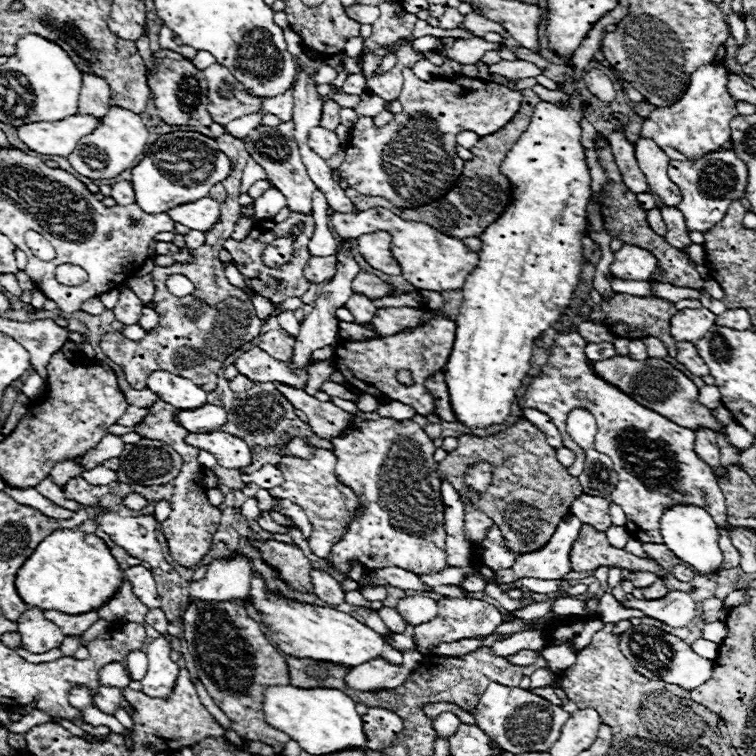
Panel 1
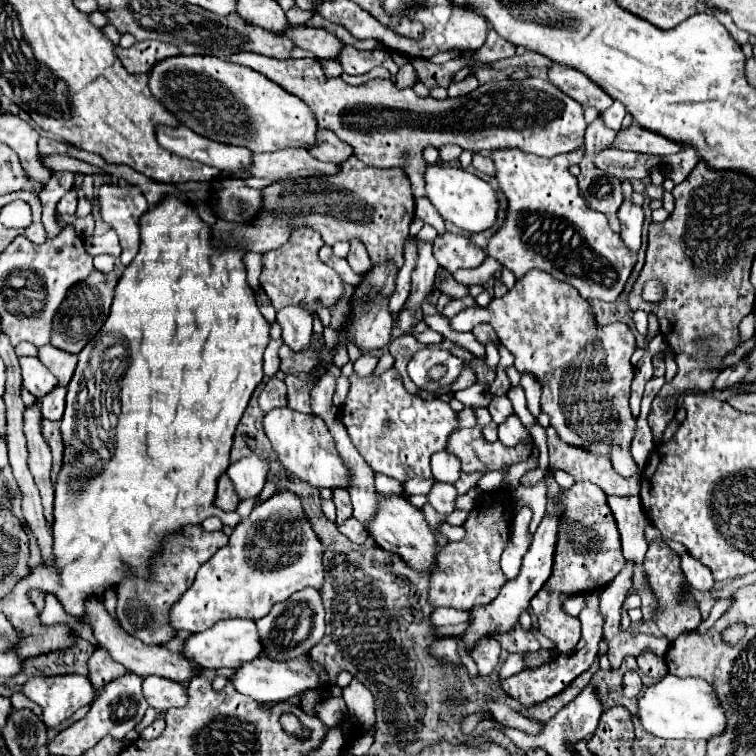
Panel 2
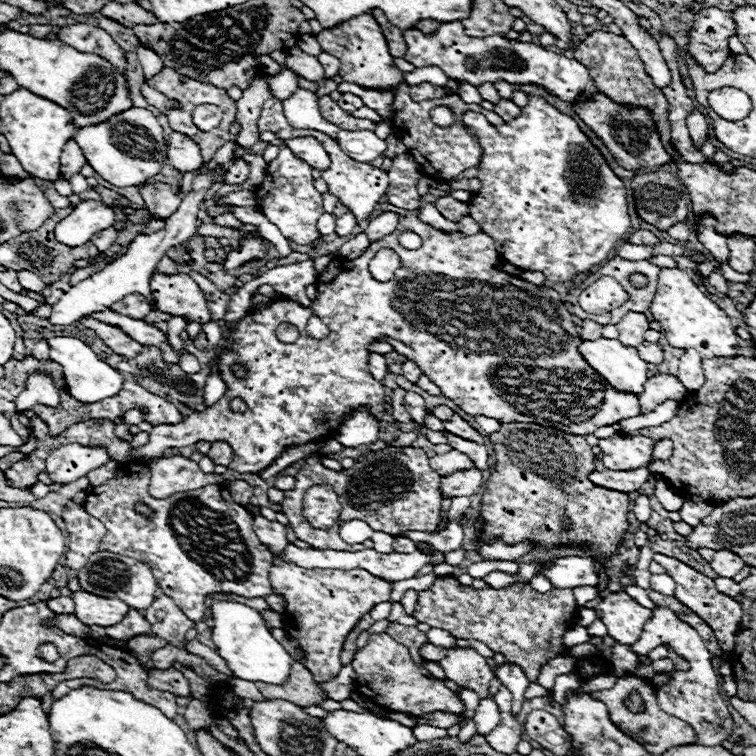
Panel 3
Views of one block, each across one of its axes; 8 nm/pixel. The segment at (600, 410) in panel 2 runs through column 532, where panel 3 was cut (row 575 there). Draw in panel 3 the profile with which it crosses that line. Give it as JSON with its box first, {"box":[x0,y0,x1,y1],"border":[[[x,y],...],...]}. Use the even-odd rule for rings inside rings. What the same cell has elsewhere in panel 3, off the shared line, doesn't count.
{"box":[254,514,392,682],"border":[[[262,514],[254,516],[254,532],[260,542],[274,554],[274,564],[270,568],[270,582],[274,592],[284,596],[284,630],[294,636],[304,652],[302,664],[312,672],[316,682],[328,682],[338,676],[342,642],[356,626],[356,622],[368,614],[376,604],[386,602],[392,592],[392,582],[376,578],[374,574],[354,568],[354,570],[322,570],[322,568],[300,568],[296,564],[284,562],[278,554],[288,546],[284,526],[276,520],[266,520]]]}

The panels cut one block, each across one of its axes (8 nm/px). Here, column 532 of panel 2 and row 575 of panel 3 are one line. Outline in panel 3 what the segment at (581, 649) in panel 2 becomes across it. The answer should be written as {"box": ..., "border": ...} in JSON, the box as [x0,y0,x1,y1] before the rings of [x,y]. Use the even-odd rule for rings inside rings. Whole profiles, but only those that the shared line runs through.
{"box":[654,554,742,654],"border":[[[654,554],[654,560],[666,568],[666,574],[672,576],[672,580],[676,582],[676,590],[674,590],[674,596],[684,604],[688,606],[692,612],[696,612],[716,634],[716,638],[720,640],[722,644],[722,652],[726,654],[732,654],[735,646],[735,633],[740,628],[740,618],[742,618],[742,608],[740,604],[730,598],[730,596],[724,596],[716,590],[714,586],[714,580],[700,574],[698,570],[686,566],[684,562],[676,560],[676,558],[670,558],[670,556],[664,556],[664,554]]]}

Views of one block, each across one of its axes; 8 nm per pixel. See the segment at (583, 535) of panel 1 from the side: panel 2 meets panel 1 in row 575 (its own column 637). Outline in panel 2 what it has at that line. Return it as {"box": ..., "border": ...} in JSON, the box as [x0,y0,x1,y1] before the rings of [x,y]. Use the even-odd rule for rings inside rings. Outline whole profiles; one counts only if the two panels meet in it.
{"box":[636,650,668,678],"border":[[[646,650],[646,652],[638,654],[638,656],[636,656],[636,660],[638,660],[638,668],[640,668],[640,672],[642,672],[642,674],[646,674],[646,676],[662,678],[662,676],[668,672],[668,670],[666,670],[664,660],[662,660],[662,658],[658,658],[652,650]]]}

